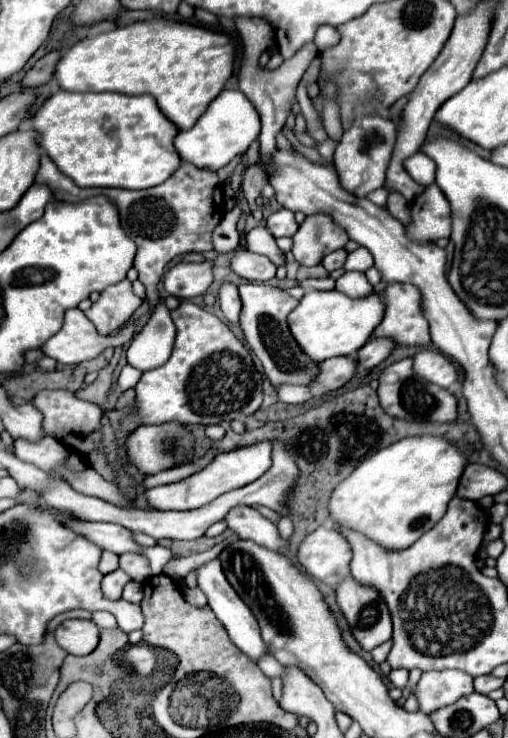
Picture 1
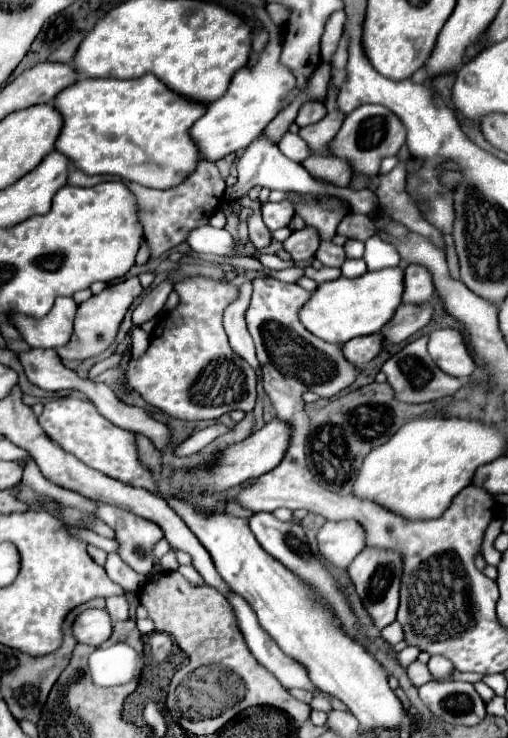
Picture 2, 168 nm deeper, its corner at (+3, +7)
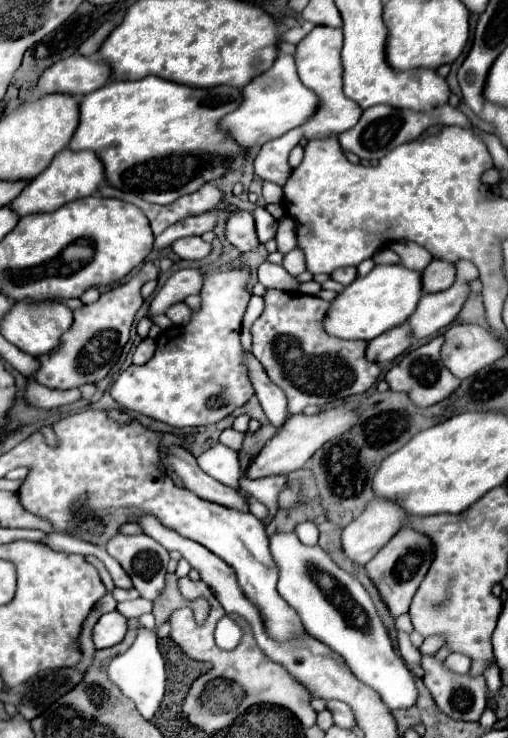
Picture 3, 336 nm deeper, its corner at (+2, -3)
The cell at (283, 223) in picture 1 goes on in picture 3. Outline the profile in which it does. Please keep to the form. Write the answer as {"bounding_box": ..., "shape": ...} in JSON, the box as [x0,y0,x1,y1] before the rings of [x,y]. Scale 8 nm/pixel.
{"bounding_box":[253,208,277,244],"shape":[[[257,208],[255,212],[253,212],[253,216],[255,216],[255,226],[257,226],[257,236],[259,236],[259,240],[261,240],[261,244],[265,244],[267,240],[271,240],[271,238],[275,238],[275,234],[277,234],[277,220],[265,210],[265,208]]]}

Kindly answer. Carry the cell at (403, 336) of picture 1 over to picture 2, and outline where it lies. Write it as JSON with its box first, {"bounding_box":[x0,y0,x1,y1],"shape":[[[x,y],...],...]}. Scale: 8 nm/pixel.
{"bounding_box":[402,266,434,302],"shape":[[[408,266],[406,268],[406,290],[402,302],[428,302],[434,296],[434,284],[430,282],[430,274],[424,266]]]}

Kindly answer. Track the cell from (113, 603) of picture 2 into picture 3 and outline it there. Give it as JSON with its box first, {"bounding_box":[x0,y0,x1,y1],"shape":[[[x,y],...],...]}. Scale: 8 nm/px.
{"bounding_box":[117,598,153,620],"shape":[[[137,598],[137,600],[133,600],[133,602],[121,602],[121,604],[117,604],[117,610],[119,610],[127,620],[131,620],[131,618],[139,618],[139,616],[145,614],[145,612],[151,612],[151,606],[153,606],[153,602],[149,602],[149,600],[145,600],[145,598]]]}

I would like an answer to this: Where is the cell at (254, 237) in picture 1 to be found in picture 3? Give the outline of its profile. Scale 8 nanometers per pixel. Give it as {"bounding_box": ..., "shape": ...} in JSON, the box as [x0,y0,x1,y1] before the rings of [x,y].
{"bounding_box":[227,212,259,252],"shape":[[[235,212],[227,220],[227,240],[237,246],[241,252],[255,250],[259,246],[257,230],[255,230],[255,218],[251,212]]]}

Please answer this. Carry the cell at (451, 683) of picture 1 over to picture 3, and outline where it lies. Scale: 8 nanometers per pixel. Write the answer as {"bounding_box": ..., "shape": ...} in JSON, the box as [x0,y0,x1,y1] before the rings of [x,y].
{"bounding_box":[445,654,471,674],"shape":[[[449,654],[447,660],[445,660],[445,666],[455,674],[467,674],[467,670],[471,666],[471,660],[463,654]]]}

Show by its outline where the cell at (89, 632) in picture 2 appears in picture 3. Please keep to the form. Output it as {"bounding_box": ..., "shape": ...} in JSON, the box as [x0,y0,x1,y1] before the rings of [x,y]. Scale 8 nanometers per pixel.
{"bounding_box":[91,610,127,650],"shape":[[[113,610],[95,624],[91,638],[93,638],[95,648],[101,650],[101,648],[111,648],[111,646],[119,644],[123,640],[125,632],[127,632],[127,620],[117,610]]]}

